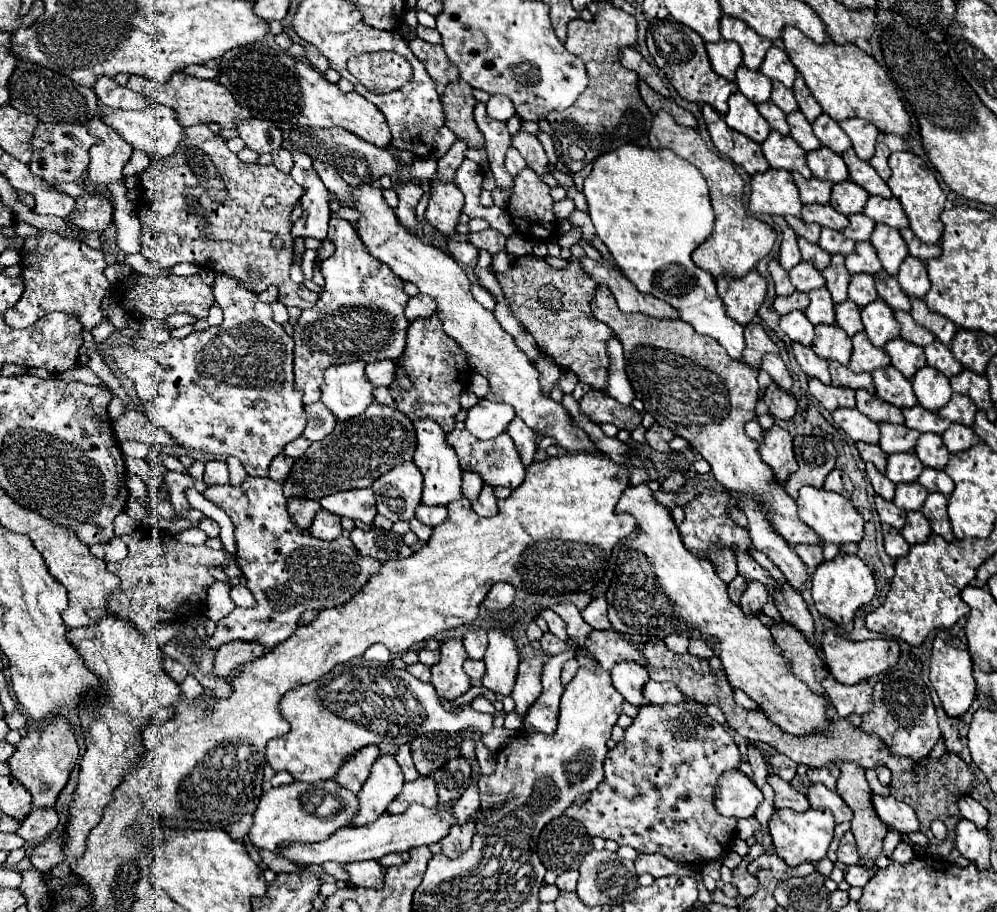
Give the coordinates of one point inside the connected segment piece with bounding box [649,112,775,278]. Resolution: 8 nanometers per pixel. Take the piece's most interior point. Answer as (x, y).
(739, 241)

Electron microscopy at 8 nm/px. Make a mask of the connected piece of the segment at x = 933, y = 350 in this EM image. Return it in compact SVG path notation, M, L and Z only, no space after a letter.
M935 340L933 344L929 344L925 348L925 356L927 356L927 364L939 372L943 372L947 378L959 374L963 370L963 366L953 358L949 346L941 344L939 340Z

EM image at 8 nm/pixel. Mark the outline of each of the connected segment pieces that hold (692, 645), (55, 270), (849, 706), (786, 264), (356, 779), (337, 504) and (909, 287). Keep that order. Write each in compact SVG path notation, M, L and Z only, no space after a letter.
M694 630L693 632L693 638L689 641L688 652L700 658L708 659L714 656L713 650L700 638L698 630Z
M39 230L37 236L27 236L23 238L23 246L17 250L21 256L21 278L25 282L25 292L21 296L21 300L9 308L5 312L5 322L13 328L27 328L31 324L35 324L39 318L43 318L49 312L69 312L73 316L77 316L81 320L81 324L91 330L95 324L99 324L103 320L103 314L99 310L101 300L107 296L109 292L109 280L105 278L103 270L109 264L115 264L115 256L113 254L105 254L103 250L93 250L87 244L81 244L77 240L67 240L65 236L57 234L57 232L49 232L49 230Z
M827 676L821 686L827 692L827 698L831 700L831 704L835 706L837 714L841 718L849 716L849 714L865 714L871 708L871 692L873 688L867 682L861 684L841 684L837 682L833 676Z
M781 224L781 252L779 252L779 264L783 270L791 270L801 262L801 252L797 248L797 236L795 232L787 226Z
M369 744L367 748L361 748L357 750L355 754L351 754L339 768L339 774L335 776L335 780L351 790L351 792L359 792L361 786L365 784L365 780L369 778L369 772L371 772L371 766L375 762L375 758L379 756L379 748L375 744Z
M371 488L365 490L347 490L347 492L337 492L331 496L323 496L319 500L321 506L333 514L351 518L351 520L361 520L365 524L373 524L373 518L377 514L375 506L375 496Z
M913 256L905 258L905 262L899 268L897 280L909 298L925 298L925 294L929 292L929 278L925 264L921 260L915 260Z

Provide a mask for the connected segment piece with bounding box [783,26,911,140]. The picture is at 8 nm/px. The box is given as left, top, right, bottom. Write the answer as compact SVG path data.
M793 26L785 28L783 44L785 52L789 54L793 66L805 78L815 100L819 102L823 112L835 122L843 122L847 118L857 116L865 118L867 122L873 122L875 128L883 134L895 134L905 140L909 138L911 118L887 72L875 62L875 58L871 58L857 46L839 46L833 42L815 44Z

